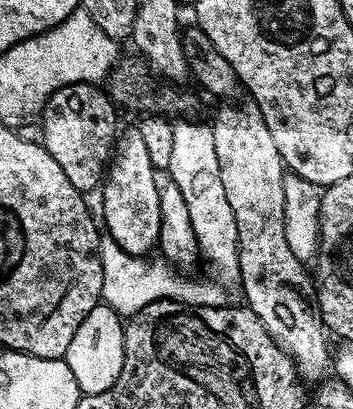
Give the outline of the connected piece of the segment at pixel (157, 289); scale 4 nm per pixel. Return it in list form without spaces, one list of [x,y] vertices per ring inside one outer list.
[[[106,232],[100,237],[100,261],[102,262],[103,294],[101,299],[109,308],[122,316],[129,316],[144,309],[150,302],[158,300],[181,300],[183,304],[204,304],[207,308],[218,308],[225,303],[220,288],[203,288],[200,284],[186,284],[185,278],[162,258],[140,257],[127,253]]]

